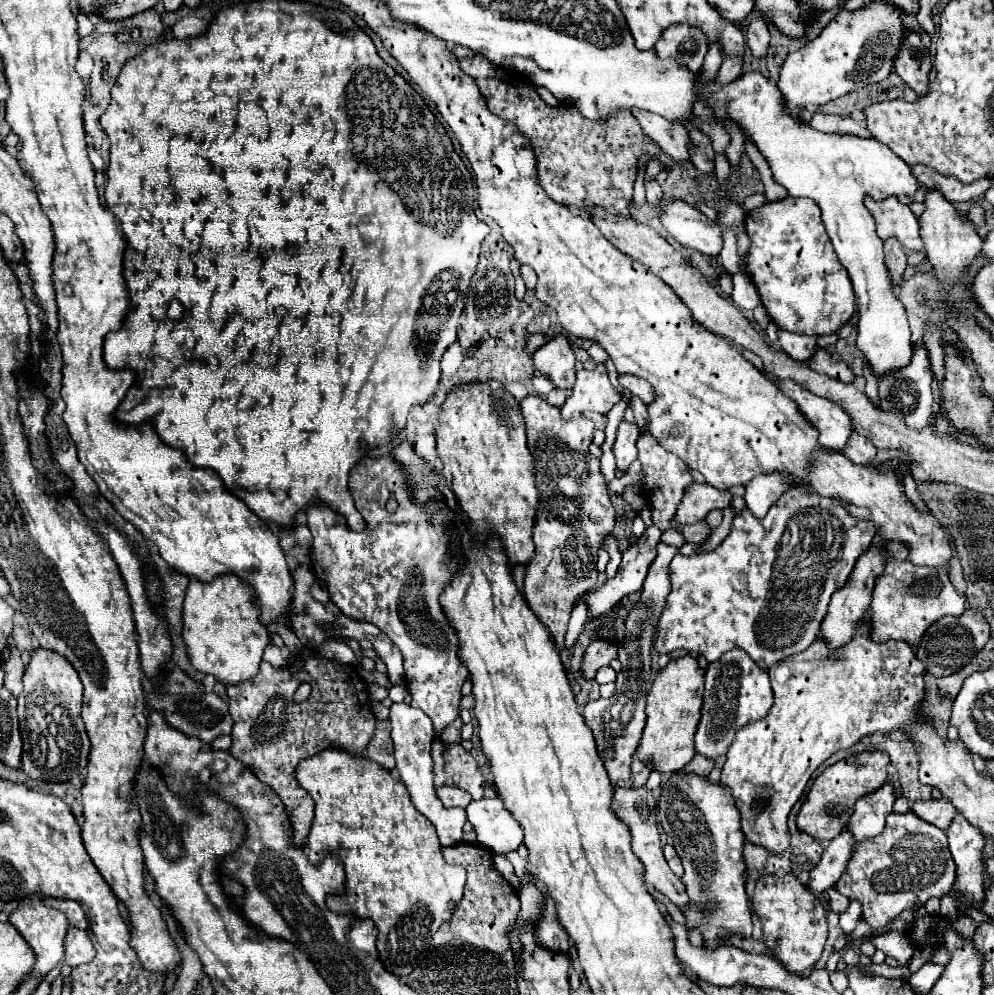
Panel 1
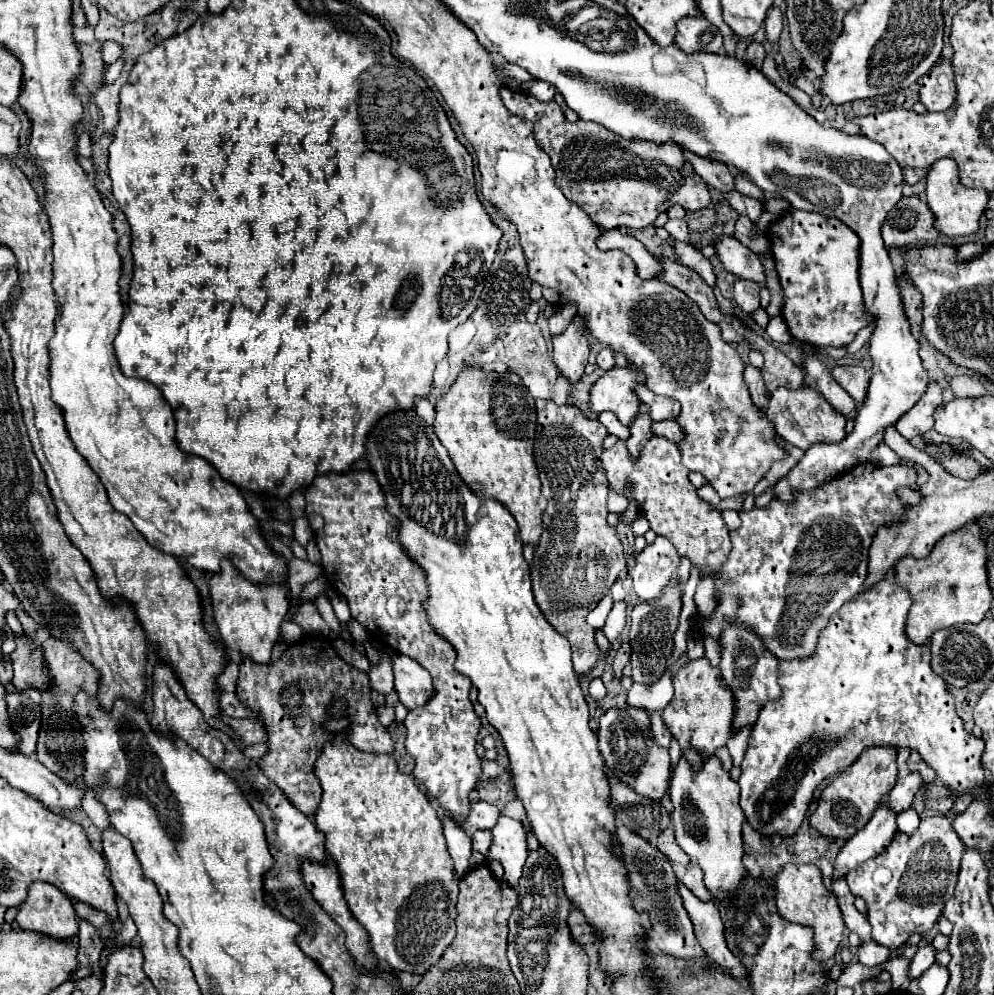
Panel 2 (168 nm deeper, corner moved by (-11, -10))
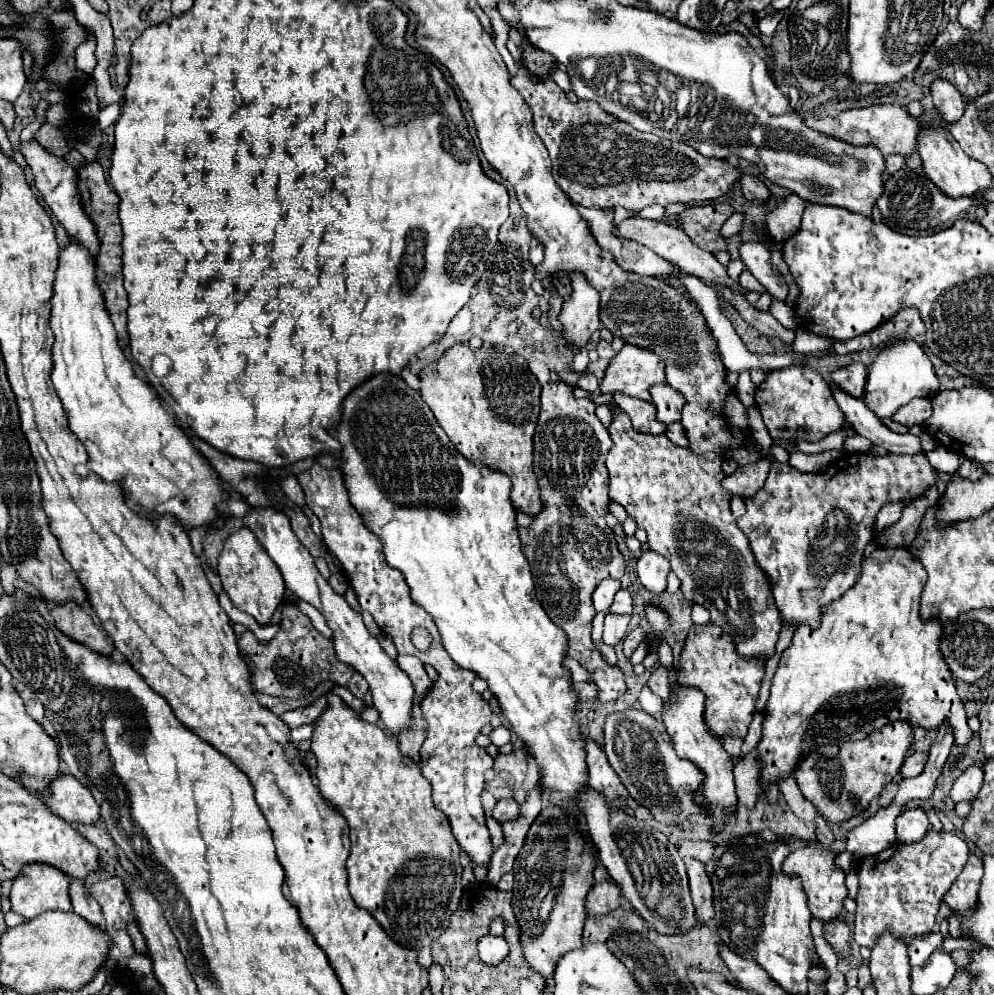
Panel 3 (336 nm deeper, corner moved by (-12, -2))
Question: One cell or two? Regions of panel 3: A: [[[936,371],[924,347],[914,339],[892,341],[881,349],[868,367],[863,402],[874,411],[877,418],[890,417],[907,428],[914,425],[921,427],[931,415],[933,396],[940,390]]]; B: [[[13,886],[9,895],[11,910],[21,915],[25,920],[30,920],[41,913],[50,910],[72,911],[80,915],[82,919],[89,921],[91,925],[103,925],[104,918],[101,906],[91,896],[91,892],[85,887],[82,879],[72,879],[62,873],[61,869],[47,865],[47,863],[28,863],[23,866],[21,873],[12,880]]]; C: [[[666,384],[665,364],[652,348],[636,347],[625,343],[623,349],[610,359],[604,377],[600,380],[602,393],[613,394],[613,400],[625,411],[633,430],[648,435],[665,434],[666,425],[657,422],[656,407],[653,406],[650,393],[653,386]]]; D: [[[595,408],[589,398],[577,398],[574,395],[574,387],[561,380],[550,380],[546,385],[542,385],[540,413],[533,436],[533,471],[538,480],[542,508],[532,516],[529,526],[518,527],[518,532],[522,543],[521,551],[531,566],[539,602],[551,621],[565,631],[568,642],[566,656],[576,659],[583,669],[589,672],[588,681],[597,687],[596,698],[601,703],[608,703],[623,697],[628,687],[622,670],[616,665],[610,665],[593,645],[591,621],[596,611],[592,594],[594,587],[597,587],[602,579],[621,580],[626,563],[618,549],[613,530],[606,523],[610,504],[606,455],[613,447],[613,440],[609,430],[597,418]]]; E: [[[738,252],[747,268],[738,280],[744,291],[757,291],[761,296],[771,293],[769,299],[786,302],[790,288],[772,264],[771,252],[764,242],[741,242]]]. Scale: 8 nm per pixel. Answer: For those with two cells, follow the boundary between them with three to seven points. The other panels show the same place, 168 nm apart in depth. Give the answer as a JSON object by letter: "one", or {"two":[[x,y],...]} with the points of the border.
{"A":{"two":[[931,398],[915,397],[901,406],[891,417]]},"B":{"two":[[70,880],[68,894],[72,909]]},"C":{"two":[[613,394],[620,391],[651,402]]},"D":"one","E":{"two":[[747,268],[757,280],[765,292]]}}

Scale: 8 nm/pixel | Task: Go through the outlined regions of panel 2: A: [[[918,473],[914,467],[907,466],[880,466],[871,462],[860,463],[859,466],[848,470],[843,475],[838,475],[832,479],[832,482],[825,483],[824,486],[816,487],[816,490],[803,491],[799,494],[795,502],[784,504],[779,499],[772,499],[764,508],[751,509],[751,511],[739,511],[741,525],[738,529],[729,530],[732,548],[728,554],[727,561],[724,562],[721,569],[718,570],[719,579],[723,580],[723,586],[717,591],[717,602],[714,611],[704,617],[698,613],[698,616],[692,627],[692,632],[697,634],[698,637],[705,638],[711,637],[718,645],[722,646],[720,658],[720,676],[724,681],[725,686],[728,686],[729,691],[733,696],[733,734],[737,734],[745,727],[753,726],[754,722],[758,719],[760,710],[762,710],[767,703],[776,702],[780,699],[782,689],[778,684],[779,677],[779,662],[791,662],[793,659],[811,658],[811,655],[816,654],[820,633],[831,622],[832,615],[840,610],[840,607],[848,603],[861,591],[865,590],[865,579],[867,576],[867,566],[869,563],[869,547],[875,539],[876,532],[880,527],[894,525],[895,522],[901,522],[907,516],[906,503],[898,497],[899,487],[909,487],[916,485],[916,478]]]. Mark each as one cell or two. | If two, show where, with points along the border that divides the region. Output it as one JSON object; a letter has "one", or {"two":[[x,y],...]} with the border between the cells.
{"A":{"two":[[722,645],[722,633],[729,626],[742,626],[750,630],[779,661]]}}

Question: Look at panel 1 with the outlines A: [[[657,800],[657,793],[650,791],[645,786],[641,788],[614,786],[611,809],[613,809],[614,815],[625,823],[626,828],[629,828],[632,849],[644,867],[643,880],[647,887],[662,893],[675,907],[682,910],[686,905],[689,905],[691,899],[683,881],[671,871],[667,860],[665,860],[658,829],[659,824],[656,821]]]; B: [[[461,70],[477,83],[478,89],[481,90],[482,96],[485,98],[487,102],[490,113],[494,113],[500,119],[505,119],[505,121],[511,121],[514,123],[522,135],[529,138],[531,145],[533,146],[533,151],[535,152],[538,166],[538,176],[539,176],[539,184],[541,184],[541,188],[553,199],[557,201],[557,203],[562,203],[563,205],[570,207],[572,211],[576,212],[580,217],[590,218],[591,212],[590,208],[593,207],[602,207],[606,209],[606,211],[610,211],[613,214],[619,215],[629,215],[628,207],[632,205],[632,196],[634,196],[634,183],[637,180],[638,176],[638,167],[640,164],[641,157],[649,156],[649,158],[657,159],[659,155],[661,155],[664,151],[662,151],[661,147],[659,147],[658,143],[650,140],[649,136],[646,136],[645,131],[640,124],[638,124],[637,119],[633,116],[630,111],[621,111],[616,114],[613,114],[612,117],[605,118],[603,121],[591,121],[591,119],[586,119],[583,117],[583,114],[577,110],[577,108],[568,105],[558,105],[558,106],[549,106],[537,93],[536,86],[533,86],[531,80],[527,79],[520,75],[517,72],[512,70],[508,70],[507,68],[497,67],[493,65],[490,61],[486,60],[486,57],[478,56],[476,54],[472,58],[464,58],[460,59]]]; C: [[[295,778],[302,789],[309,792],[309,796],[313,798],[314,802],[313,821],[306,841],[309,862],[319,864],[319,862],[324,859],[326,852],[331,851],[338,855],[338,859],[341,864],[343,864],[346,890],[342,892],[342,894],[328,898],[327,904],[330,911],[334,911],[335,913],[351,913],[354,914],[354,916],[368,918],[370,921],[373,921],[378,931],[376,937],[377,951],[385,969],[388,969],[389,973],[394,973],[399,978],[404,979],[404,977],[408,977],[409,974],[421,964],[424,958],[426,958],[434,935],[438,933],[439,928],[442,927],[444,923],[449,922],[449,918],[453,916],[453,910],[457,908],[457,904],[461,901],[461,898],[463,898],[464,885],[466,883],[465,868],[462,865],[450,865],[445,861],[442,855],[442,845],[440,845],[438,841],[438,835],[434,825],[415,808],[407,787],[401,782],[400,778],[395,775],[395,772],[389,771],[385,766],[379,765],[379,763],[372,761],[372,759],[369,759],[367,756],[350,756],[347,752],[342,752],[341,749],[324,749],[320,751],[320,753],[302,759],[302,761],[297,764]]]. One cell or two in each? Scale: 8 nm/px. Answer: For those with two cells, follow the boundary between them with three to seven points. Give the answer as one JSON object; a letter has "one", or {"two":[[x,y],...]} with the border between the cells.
{"A":"one","B":"one","C":"one"}

